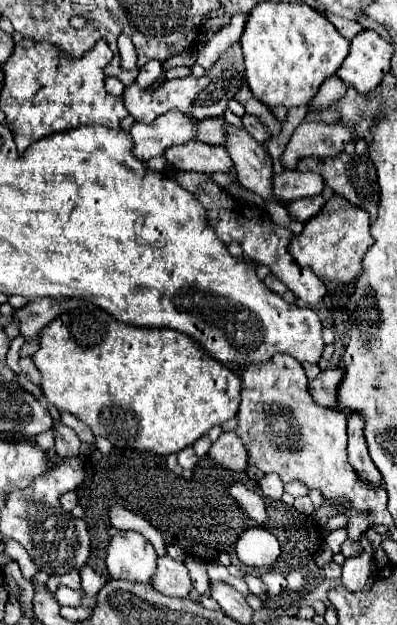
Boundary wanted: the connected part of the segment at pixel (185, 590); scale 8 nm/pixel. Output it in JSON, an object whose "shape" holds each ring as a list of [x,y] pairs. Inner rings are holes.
{"shape":[[[160,557],[158,571],[152,579],[152,587],[168,597],[186,599],[192,591],[192,579],[184,563],[174,561],[172,557]]]}

